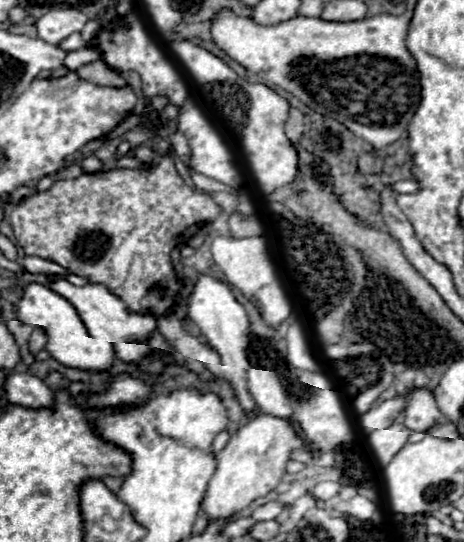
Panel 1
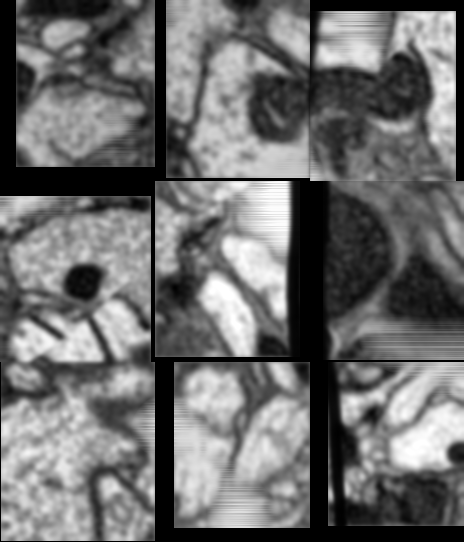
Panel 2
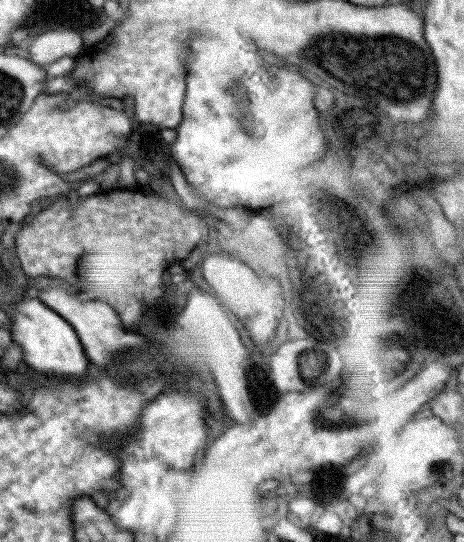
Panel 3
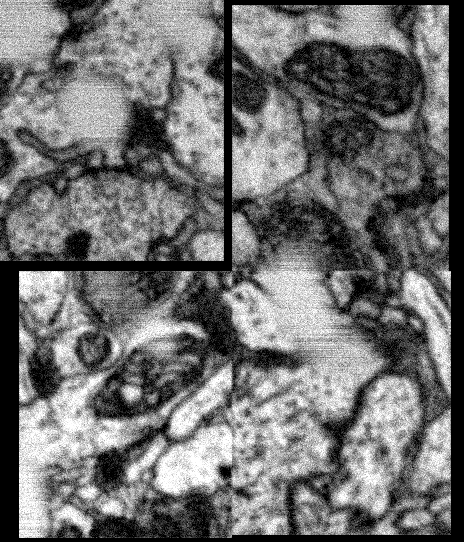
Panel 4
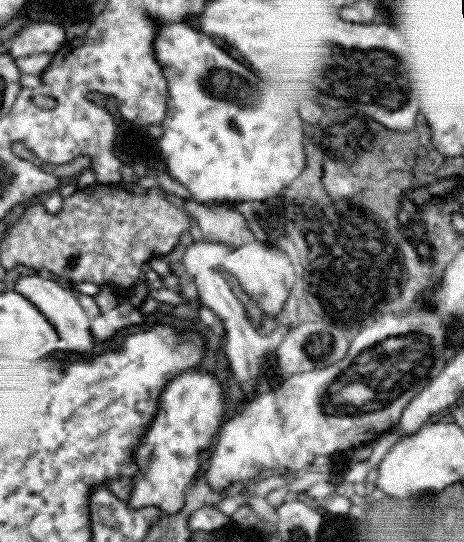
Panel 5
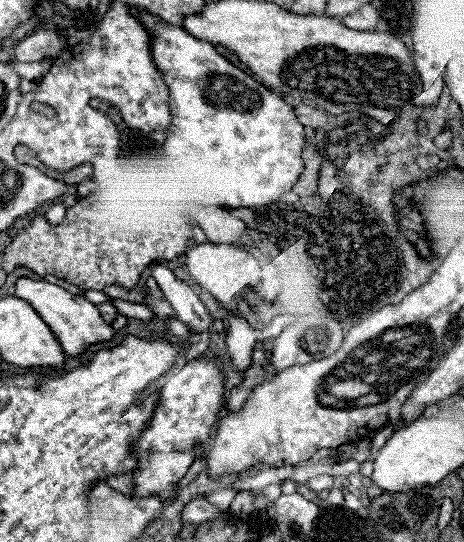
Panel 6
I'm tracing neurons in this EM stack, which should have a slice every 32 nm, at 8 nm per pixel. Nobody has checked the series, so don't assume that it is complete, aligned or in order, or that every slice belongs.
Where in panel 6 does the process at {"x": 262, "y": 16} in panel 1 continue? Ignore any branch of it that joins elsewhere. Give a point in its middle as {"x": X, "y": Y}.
{"x": 314, "y": 4}

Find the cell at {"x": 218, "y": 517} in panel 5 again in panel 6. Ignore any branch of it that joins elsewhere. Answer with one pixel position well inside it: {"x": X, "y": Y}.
{"x": 200, "y": 511}

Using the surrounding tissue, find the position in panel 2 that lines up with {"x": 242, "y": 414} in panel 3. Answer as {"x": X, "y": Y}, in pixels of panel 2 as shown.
{"x": 287, "y": 379}

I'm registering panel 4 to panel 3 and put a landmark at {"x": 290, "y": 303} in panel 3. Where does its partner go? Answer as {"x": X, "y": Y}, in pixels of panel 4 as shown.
{"x": 73, "y": 288}

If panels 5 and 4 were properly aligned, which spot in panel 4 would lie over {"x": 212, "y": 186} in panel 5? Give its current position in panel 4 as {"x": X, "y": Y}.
{"x": 217, "y": 170}

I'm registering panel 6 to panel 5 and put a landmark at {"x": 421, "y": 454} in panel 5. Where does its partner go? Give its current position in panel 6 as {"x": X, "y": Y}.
{"x": 419, "y": 447}

